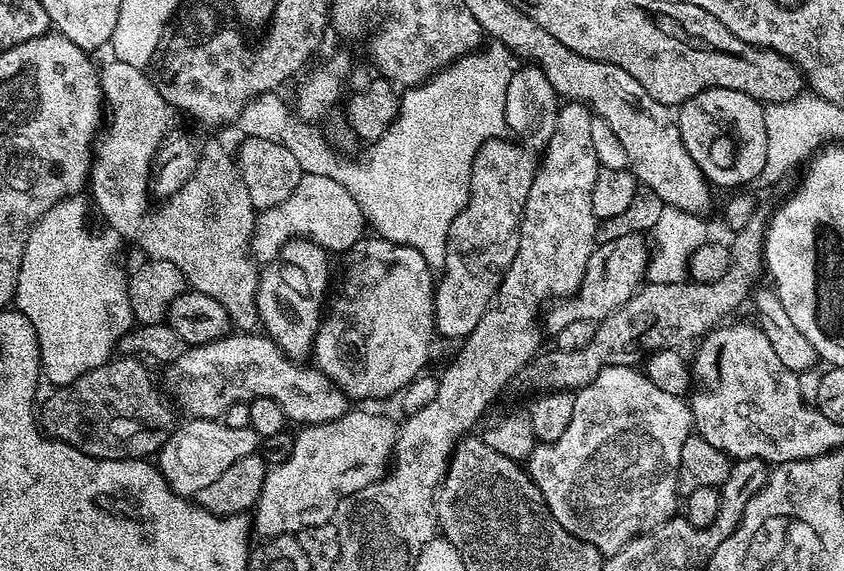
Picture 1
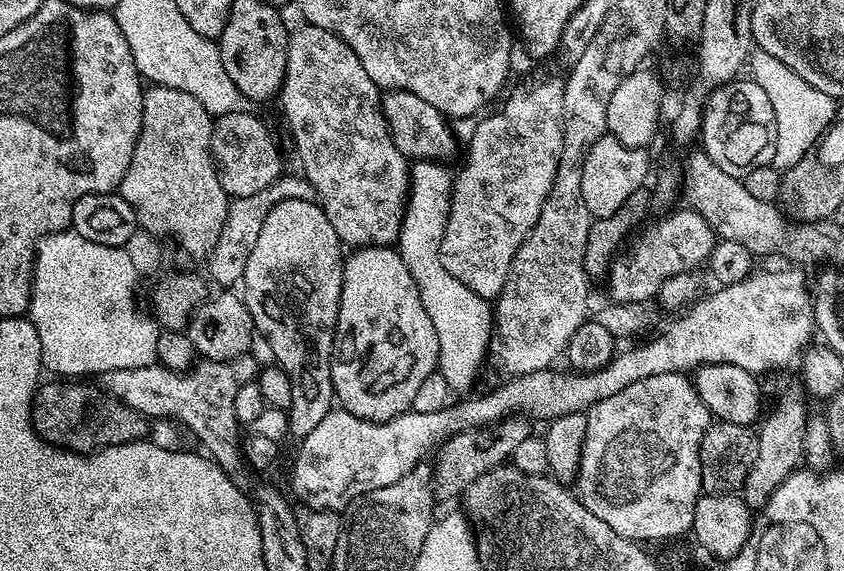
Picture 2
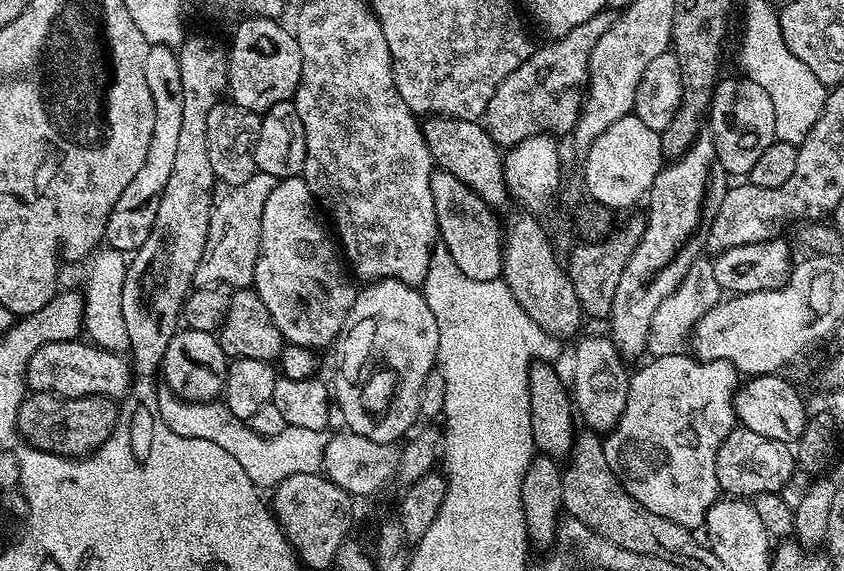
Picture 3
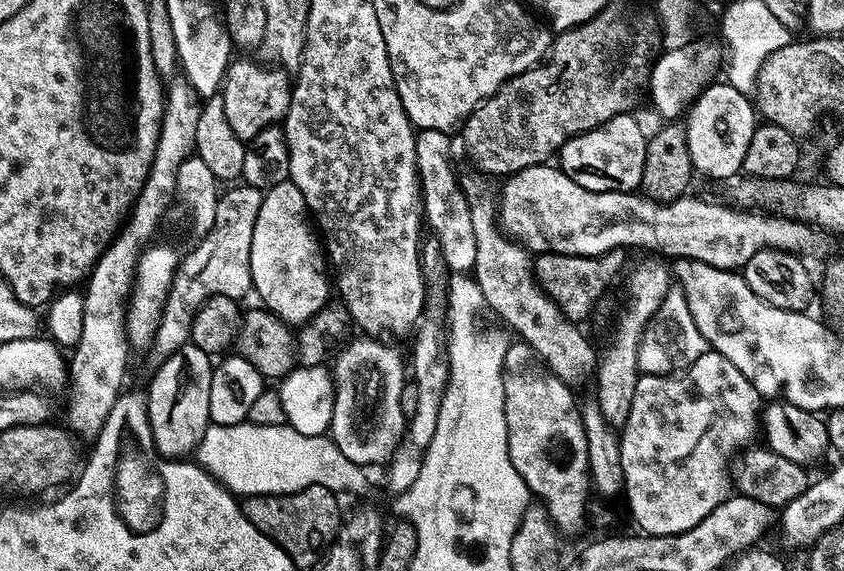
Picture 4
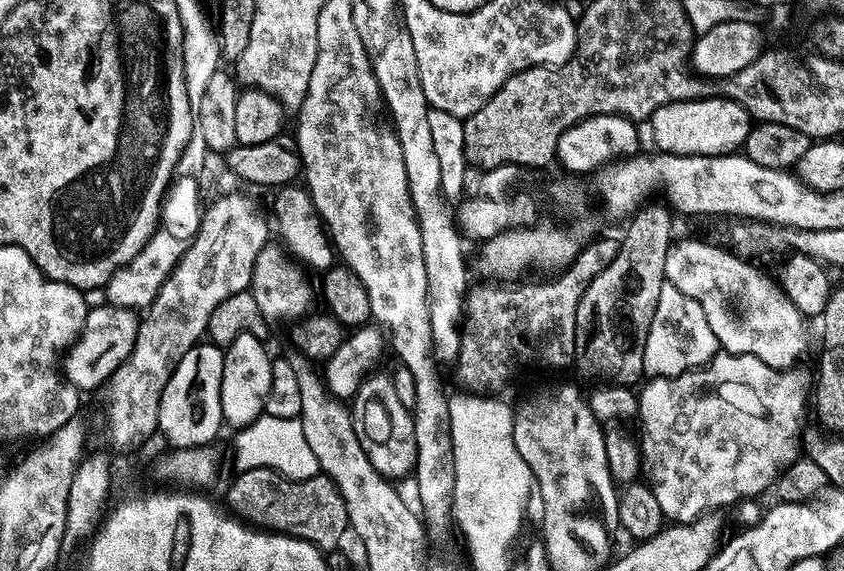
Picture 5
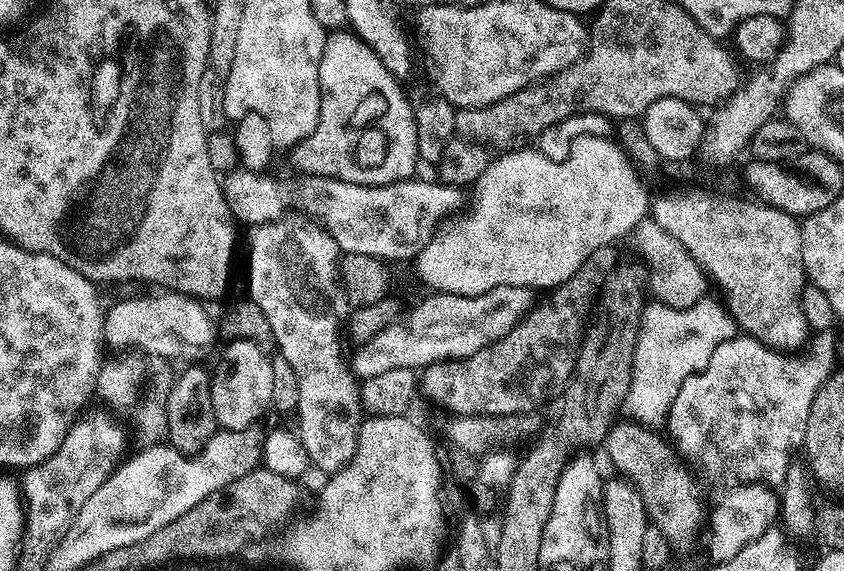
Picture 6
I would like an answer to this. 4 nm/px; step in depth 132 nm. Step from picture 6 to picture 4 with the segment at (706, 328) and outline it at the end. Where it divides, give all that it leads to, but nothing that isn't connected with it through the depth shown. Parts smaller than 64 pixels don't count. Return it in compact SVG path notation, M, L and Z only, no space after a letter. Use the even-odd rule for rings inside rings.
M673 286L668 289L662 306L658 306L658 310L644 328L644 337L640 339L638 350L638 369L649 376L676 374L686 370L698 358L702 358L702 354L709 351L709 348L706 338L698 330L691 316L683 289Z

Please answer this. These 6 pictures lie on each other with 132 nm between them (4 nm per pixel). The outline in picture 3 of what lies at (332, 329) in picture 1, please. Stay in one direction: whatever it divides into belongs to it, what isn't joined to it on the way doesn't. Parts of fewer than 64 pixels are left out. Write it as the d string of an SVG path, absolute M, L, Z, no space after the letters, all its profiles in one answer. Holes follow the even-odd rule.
M373 280L363 287L356 293L352 321L339 341L340 377L336 380L334 400L340 403L347 431L379 444L396 444L399 436L409 435L408 427L421 415L423 383L438 364L438 322L434 322L434 314L419 287L401 280Z

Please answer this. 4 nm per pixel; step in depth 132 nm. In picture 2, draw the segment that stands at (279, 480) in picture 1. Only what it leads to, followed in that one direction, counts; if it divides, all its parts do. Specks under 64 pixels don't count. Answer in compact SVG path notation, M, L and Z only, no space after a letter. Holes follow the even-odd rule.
M784 266L781 272L760 272L748 275L742 282L737 284L725 284L717 287L717 292L709 294L705 300L703 298L697 299L695 303L691 305L685 311L685 316L680 316L668 329L665 330L661 336L653 338L649 344L640 344L637 348L628 348L625 352L622 350L617 351L615 356L604 368L598 369L596 372L580 372L573 370L565 370L566 372L556 372L555 367L543 368L542 370L534 370L530 374L522 374L521 376L514 376L506 380L506 384L502 385L497 392L488 392L485 396L480 397L478 400L464 400L461 404L455 404L455 402L449 403L447 407L438 410L437 413L422 414L416 413L413 410L403 412L400 416L390 418L386 422L370 422L369 420L363 420L358 418L354 414L343 410L334 410L330 414L326 414L326 418L322 418L322 422L318 422L318 426L314 426L314 430L310 430L310 434L306 434L306 438L299 441L298 448L300 453L296 456L296 461L292 464L292 492L291 495L295 497L305 508L316 508L320 512L331 512L333 510L347 509L348 505L358 496L365 496L370 490L378 490L382 486L390 486L394 482L398 482L398 478L402 478L412 468L415 468L417 464L421 463L425 459L424 454L429 450L435 449L437 445L448 439L449 436L458 434L459 432L465 432L471 428L482 428L485 424L492 424L498 420L503 419L505 416L513 414L519 414L531 418L533 421L547 422L554 418L562 418L562 414L574 414L575 412L587 413L589 408L593 408L598 402L602 402L602 398L611 398L613 394L618 394L618 390L622 390L626 386L630 386L634 382L638 382L642 378L650 378L654 374L670 374L671 372L683 372L685 374L691 373L693 370L700 367L701 364L729 364L730 366L742 366L742 370L753 374L761 374L768 367L780 368L783 364L788 364L792 359L797 359L797 356L809 345L809 342L814 336L814 321L812 319L812 298L810 295L809 281L804 281L804 276L799 267L796 266Z

